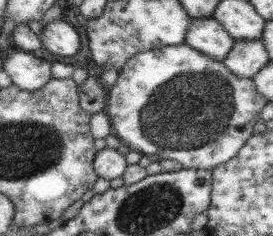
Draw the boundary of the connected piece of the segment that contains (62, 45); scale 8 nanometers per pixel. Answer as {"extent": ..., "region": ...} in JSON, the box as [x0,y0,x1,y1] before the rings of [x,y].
{"extent":[40,19,81,56],"region":[[[65,19],[53,20],[42,28],[40,39],[43,47],[51,54],[73,56],[81,48],[81,38],[77,28]]]}

